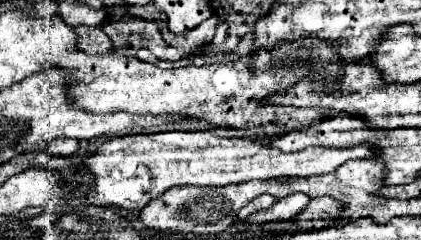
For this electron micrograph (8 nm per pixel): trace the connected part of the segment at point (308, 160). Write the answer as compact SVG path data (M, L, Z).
M158 132L130 134L104 142L84 166L94 174L94 188L86 194L86 202L94 206L114 206L142 210L152 198L174 186L226 186L248 182L254 178L268 180L280 176L316 176L336 170L348 160L374 158L374 146L354 146L350 150L334 150L312 146L300 152L280 152L262 140L250 138L218 138L210 132Z

